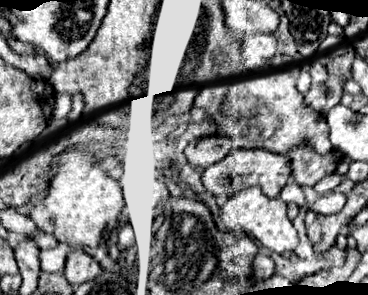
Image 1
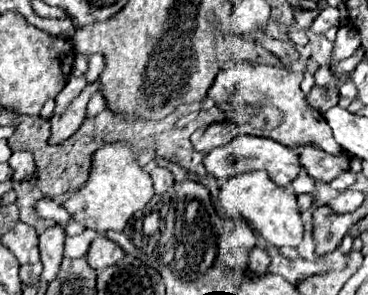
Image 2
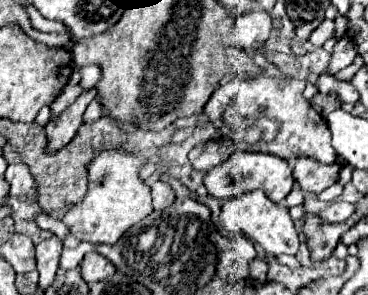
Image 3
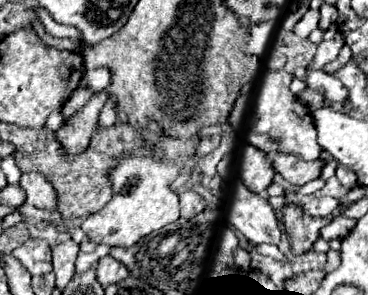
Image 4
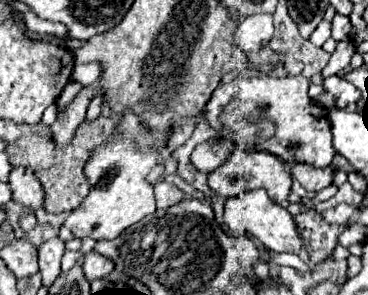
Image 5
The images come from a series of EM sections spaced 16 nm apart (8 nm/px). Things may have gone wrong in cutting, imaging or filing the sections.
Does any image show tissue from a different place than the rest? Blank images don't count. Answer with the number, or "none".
none

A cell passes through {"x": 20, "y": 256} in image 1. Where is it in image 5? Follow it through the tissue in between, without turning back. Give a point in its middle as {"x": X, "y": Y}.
{"x": 51, "y": 251}

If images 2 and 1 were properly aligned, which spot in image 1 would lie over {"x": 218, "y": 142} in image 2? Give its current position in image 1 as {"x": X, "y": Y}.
{"x": 212, "y": 158}

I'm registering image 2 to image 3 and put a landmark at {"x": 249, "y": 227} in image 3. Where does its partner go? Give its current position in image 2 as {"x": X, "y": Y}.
{"x": 249, "y": 209}

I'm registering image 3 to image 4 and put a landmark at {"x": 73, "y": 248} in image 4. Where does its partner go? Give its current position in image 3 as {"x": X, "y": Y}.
{"x": 57, "y": 244}

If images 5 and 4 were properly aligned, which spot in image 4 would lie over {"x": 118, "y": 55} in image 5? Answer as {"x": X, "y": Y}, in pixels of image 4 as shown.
{"x": 127, "y": 57}

